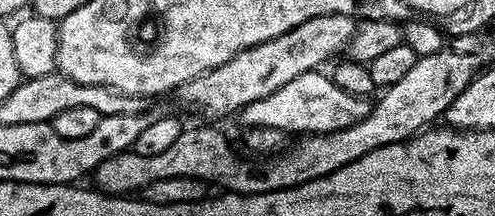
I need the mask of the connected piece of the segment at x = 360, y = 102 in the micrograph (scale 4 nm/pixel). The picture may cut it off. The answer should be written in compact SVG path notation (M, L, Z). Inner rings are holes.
M310 70L297 76L297 80L289 80L289 84L281 84L277 92L269 92L269 96L261 96L261 100L245 104L238 111L237 118L244 122L244 127L282 130L287 136L328 134L365 120L372 105L371 98L349 96L349 92L337 88L337 84L333 84L333 80L326 73Z

